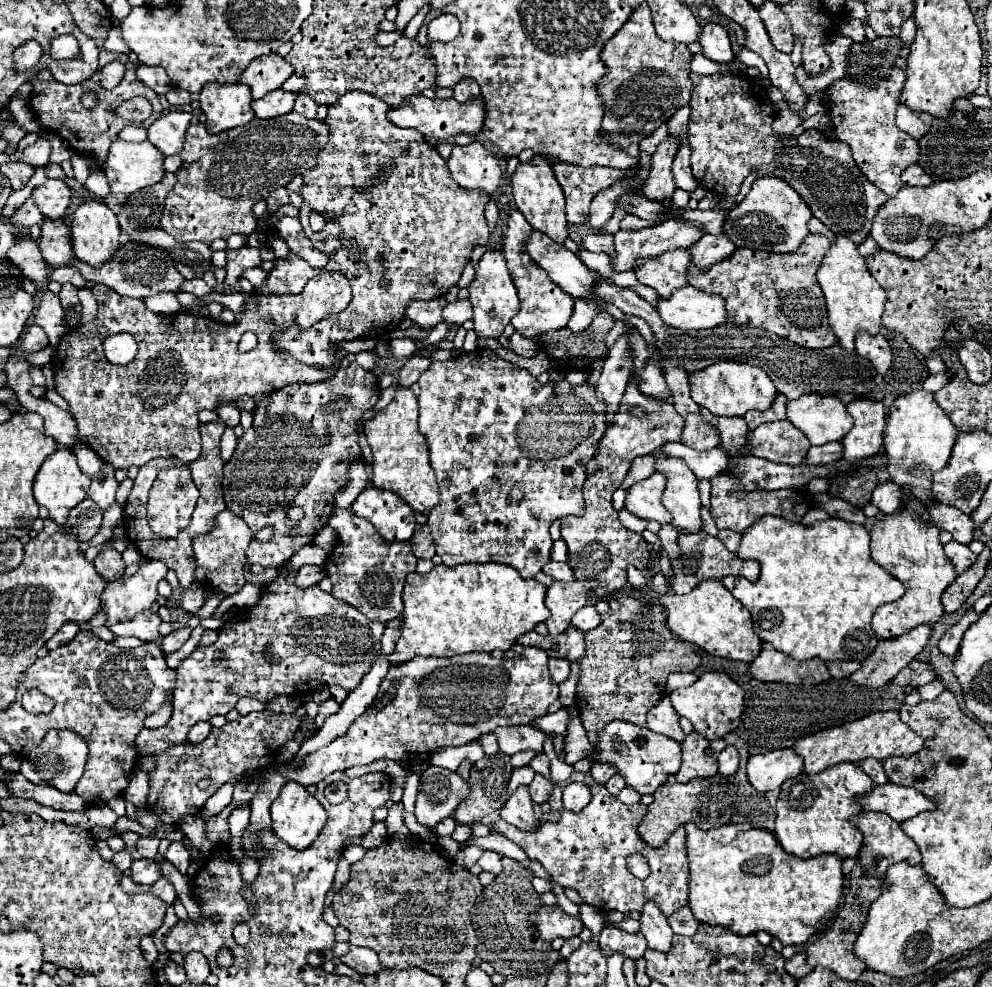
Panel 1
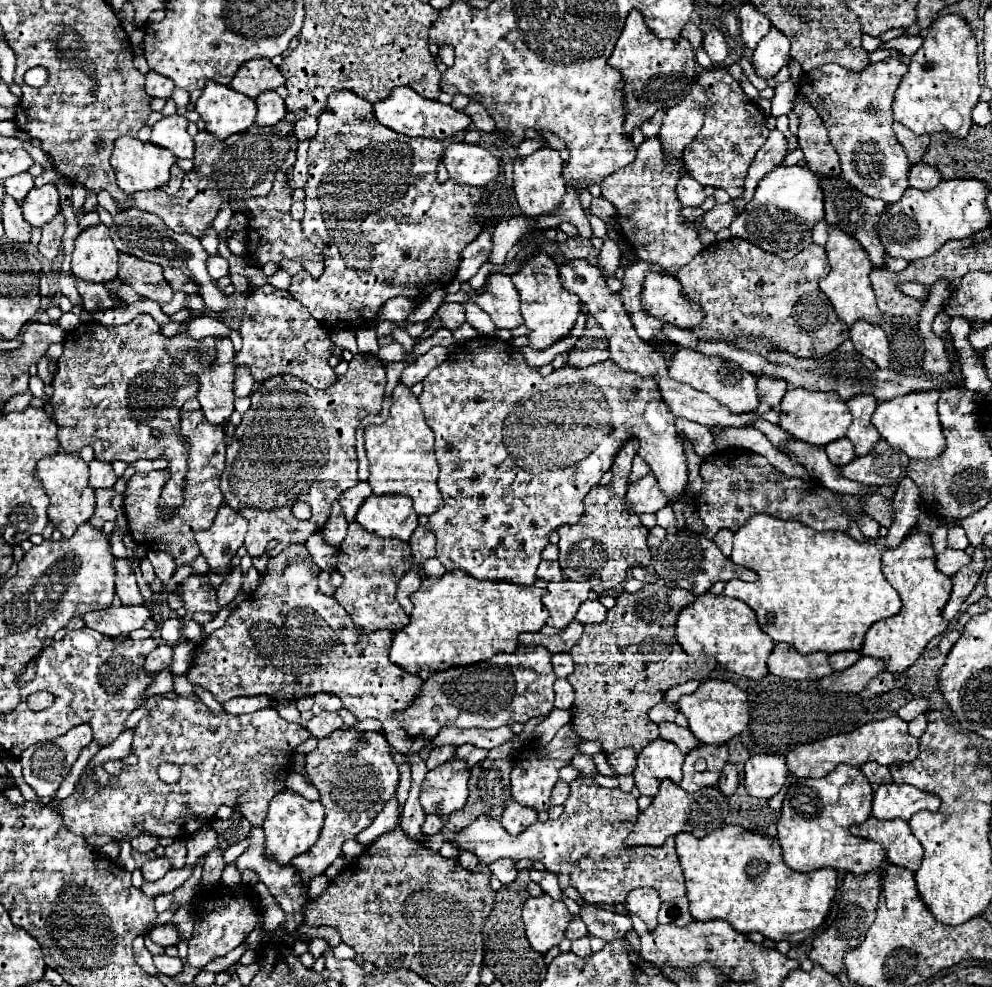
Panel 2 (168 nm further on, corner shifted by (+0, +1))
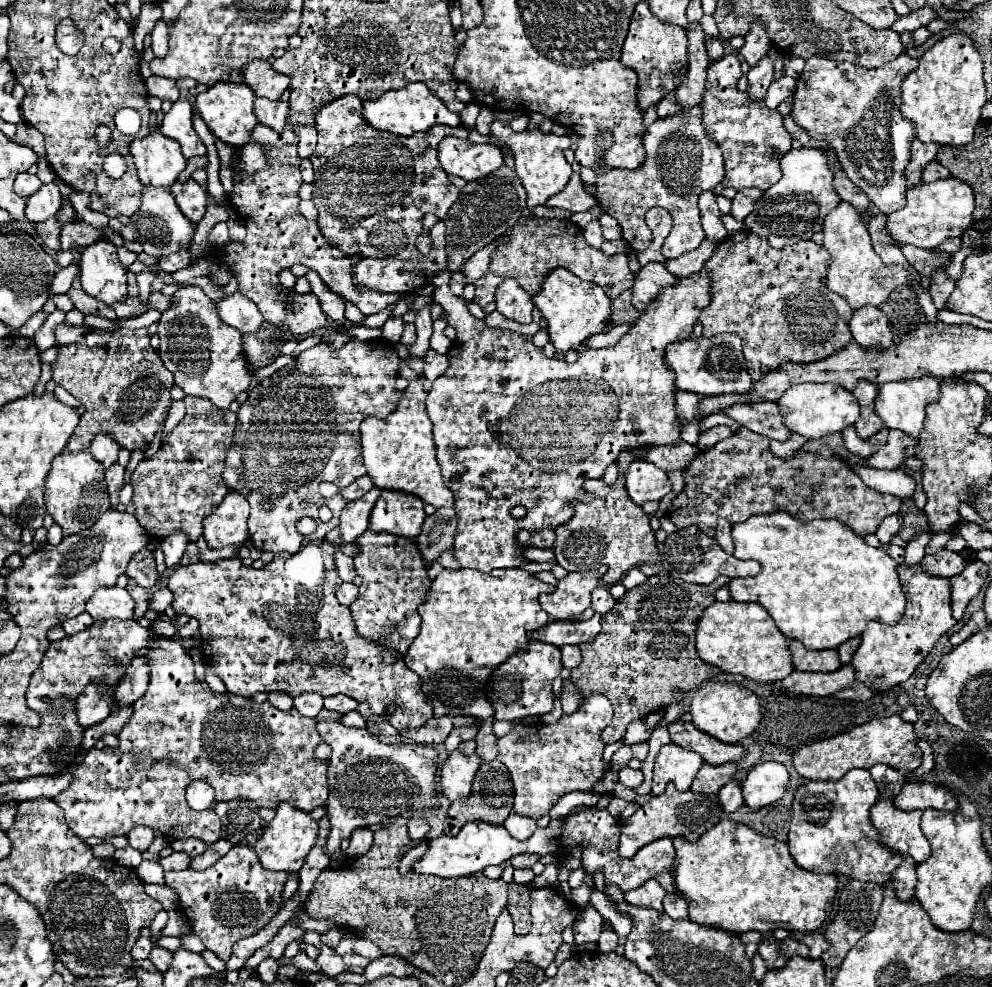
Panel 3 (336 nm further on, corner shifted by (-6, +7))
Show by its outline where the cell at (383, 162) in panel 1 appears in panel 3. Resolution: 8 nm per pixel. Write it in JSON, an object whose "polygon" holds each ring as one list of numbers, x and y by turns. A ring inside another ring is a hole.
{"polygon":[[349,94,325,104,321,112,317,112,315,116,315,128,319,130,319,142,315,146,315,152,311,154,311,164,315,170,313,202,319,212,317,226,319,232,327,238,327,242,333,242,333,246,337,246,345,256,355,258,355,266,353,266,355,288,413,294,419,288,429,286,433,278,449,264,445,220,449,208,457,202,459,196,459,188,449,182,445,170,437,160,437,150,439,150,439,142,447,136,465,140,469,136,465,126,451,128,437,124,429,132,413,134,411,138,393,132,381,132,373,128,369,122,365,122,363,100],[425,214,435,214,439,220,429,230,429,238,433,242,431,250,427,254,421,254,415,242,423,234]]}

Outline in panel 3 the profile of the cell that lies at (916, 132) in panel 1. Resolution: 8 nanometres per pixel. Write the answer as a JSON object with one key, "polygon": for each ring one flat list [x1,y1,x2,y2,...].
{"polygon":[[913,140,911,142,911,160,907,164,907,186,917,186,921,182,921,170,925,168,927,162,935,160,937,154,937,144,933,142,921,142]]}

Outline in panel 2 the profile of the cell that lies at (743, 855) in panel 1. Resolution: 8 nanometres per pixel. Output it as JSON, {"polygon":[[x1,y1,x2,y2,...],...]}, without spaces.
{"polygon":[[725,826,699,840,683,832,675,836,675,848,685,876,691,916,699,922,727,920,741,934,761,932,775,942,799,943,806,931,821,926,837,890,833,868,799,874,783,862,775,838,747,832,741,826]]}

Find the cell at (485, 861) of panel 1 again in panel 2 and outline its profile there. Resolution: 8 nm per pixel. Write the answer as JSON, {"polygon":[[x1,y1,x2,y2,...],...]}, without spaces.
{"polygon":[[501,858,493,862,489,868,501,880,501,884,511,884,517,878,515,872,519,872,519,868,515,866,515,860,509,860,509,858]]}

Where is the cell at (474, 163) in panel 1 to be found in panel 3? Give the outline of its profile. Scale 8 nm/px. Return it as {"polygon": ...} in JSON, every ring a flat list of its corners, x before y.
{"polygon":[[443,138,439,144,439,162,445,172,469,180,479,180,495,172,503,160,495,144,471,144,469,140]]}

